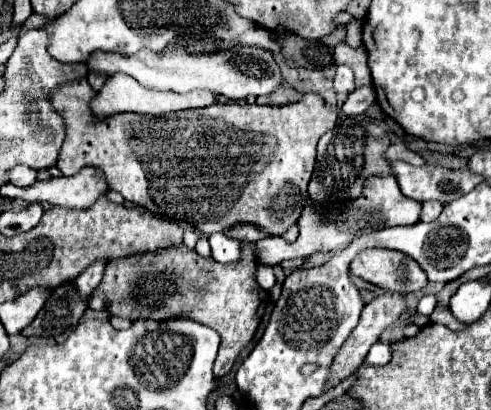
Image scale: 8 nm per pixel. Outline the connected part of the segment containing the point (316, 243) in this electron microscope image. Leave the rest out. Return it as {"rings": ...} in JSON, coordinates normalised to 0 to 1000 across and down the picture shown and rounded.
{"rings":[[[800,424],[752,429],[743,439],[735,478],[723,488],[711,488],[703,512],[695,512],[686,522],[654,527],[646,517],[646,502],[637,493],[625,493],[625,502],[617,507],[617,522],[609,532],[609,580],[597,595],[576,595],[576,580],[560,580],[560,576],[536,580],[536,585],[519,590],[519,624],[532,644],[560,649],[560,644],[589,634],[589,629],[625,629],[625,624],[637,624],[646,615],[666,620],[678,610],[707,605],[723,576],[735,576],[743,566],[796,556],[796,551],[849,546],[853,517],[857,517],[857,498],[849,488],[833,488],[829,478],[817,473],[809,434]]]}

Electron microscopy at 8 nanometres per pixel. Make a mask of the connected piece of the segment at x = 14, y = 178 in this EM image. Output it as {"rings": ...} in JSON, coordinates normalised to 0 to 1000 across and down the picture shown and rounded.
{"rings":[[[31,405],[18,420],[18,444],[26,444],[31,454],[63,454],[75,444],[75,415],[59,410],[59,405]]]}

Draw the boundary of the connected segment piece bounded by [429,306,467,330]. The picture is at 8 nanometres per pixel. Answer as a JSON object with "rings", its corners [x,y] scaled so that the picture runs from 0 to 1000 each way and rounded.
{"rings":[[[890,746],[874,776],[878,776],[878,785],[894,785],[894,790],[919,800],[919,805],[943,805],[943,800],[951,800],[951,790],[935,785],[935,780],[919,766],[914,746]]]}

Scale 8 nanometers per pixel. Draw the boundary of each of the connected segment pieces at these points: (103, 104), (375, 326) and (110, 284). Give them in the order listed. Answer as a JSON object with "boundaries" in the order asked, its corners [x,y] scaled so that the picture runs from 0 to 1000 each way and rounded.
{"boundaries":[[[[230,180],[214,210],[198,224],[198,234],[185,249],[185,268],[198,288],[214,288],[226,278],[242,273],[279,273],[279,278],[340,278],[340,273],[360,273],[360,268],[381,268],[381,263],[422,263],[442,249],[442,229],[426,220],[393,220],[381,229],[348,224],[348,220],[303,220],[287,210],[275,190],[259,180]]],[[[780,717],[780,722],[768,722],[764,732],[756,732],[752,741],[743,741],[743,751],[735,756],[735,776],[731,776],[731,790],[723,795],[723,805],[711,815],[711,824],[703,829],[703,844],[695,844],[695,854],[682,863],[678,873],[678,888],[674,888],[674,912],[670,912],[670,927],[666,927],[666,941],[662,951],[686,941],[690,932],[699,932],[703,922],[711,922],[731,893],[735,883],[743,878],[752,849],[764,839],[764,829],[776,820],[776,810],[800,785],[809,780],[821,761],[829,756],[829,737],[817,717]]],[[[491,590],[495,624],[483,644],[446,644],[434,629],[413,629],[377,595],[328,610],[320,620],[279,620],[279,629],[246,629],[230,649],[214,649],[214,668],[189,727],[185,756],[214,756],[222,771],[263,780],[344,780],[385,776],[405,790],[430,795],[450,820],[446,863],[434,912],[454,922],[475,898],[491,854],[511,834],[532,771],[540,761],[544,712],[519,688],[515,595]]]]}

